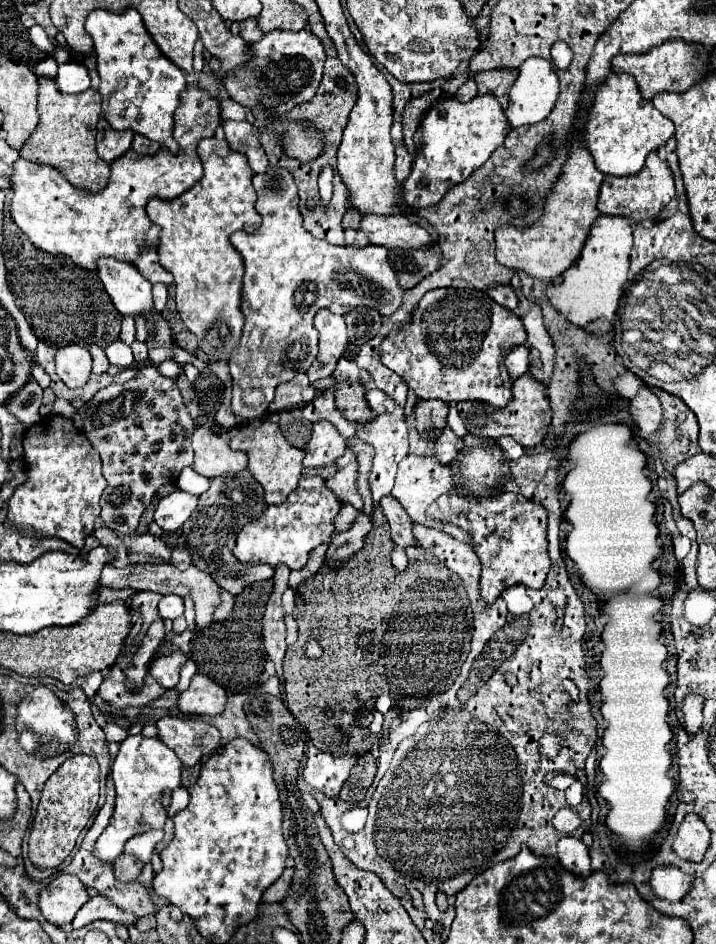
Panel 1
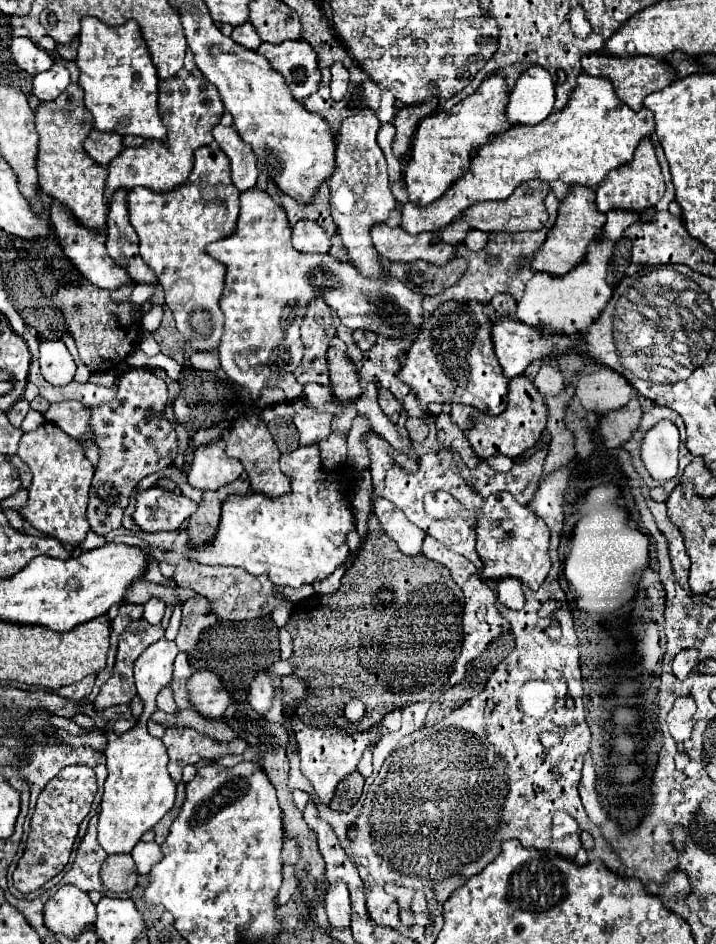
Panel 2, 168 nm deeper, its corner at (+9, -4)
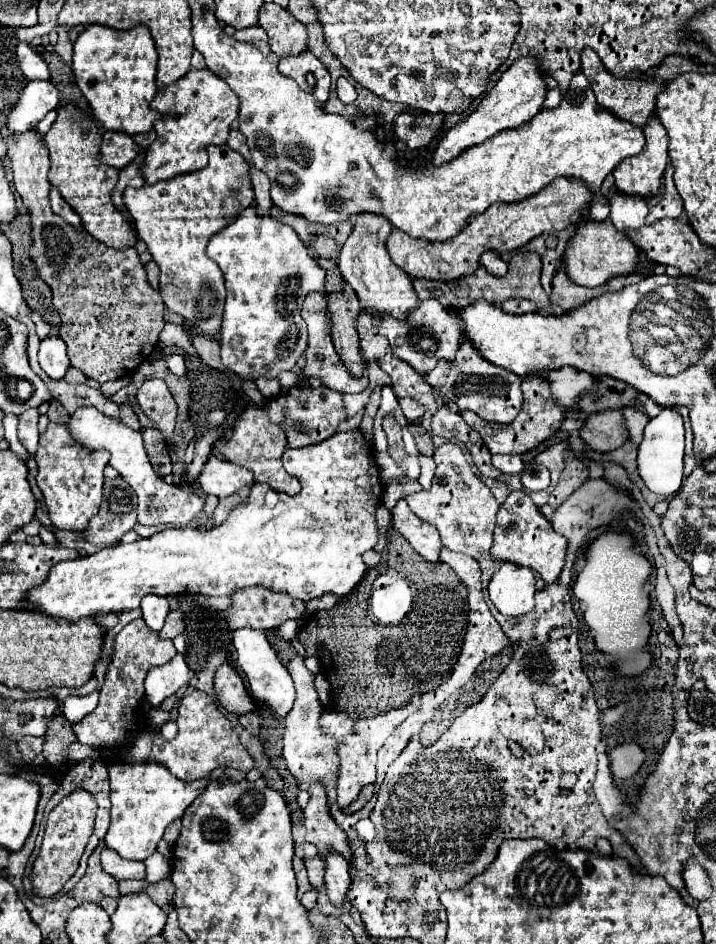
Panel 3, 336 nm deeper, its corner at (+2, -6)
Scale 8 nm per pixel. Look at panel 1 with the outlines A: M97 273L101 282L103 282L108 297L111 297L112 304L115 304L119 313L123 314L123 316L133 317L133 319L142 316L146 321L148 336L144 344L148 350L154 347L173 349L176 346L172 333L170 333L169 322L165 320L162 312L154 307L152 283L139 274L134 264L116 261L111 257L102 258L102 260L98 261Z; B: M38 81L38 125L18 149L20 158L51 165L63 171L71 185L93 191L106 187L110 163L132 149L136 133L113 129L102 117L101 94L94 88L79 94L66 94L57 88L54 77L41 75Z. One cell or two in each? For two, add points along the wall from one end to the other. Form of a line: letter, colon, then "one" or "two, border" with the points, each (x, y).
A: one
B: two, border (101, 116), (95, 128), (95, 149), (98, 156), (109, 163)

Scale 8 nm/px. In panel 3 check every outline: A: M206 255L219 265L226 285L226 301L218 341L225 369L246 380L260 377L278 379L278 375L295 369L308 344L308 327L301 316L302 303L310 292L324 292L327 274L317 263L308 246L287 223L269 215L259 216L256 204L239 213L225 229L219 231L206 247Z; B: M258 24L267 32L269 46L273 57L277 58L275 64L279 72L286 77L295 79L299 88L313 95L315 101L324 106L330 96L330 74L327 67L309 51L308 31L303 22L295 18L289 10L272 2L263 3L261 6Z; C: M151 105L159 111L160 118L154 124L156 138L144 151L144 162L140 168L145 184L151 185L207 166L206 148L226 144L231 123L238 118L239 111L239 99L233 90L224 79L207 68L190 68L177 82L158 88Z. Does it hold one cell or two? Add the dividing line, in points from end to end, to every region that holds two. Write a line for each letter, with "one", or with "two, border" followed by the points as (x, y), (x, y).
A: one
B: two, border (307, 48), (296, 54), (286, 54), (277, 58)
C: one

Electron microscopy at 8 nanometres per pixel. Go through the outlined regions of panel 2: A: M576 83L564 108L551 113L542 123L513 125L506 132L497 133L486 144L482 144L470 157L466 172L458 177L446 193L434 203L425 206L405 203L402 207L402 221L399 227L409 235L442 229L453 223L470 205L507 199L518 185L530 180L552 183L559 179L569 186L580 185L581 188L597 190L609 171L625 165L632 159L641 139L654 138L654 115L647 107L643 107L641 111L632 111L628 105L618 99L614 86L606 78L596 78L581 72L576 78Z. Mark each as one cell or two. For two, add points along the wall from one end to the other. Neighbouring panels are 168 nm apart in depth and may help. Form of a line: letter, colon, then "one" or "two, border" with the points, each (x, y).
A: one

